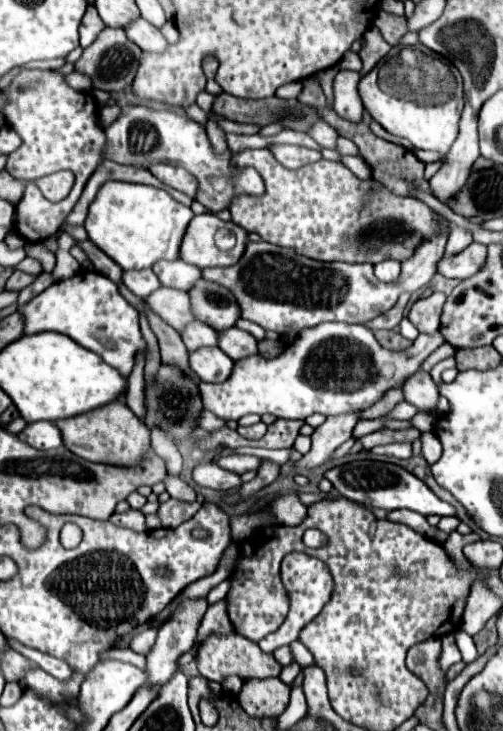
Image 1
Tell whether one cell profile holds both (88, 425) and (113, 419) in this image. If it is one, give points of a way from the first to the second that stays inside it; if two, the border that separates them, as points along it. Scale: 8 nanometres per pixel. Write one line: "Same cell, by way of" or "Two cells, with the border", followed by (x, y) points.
Same cell, by way of (105, 428)

